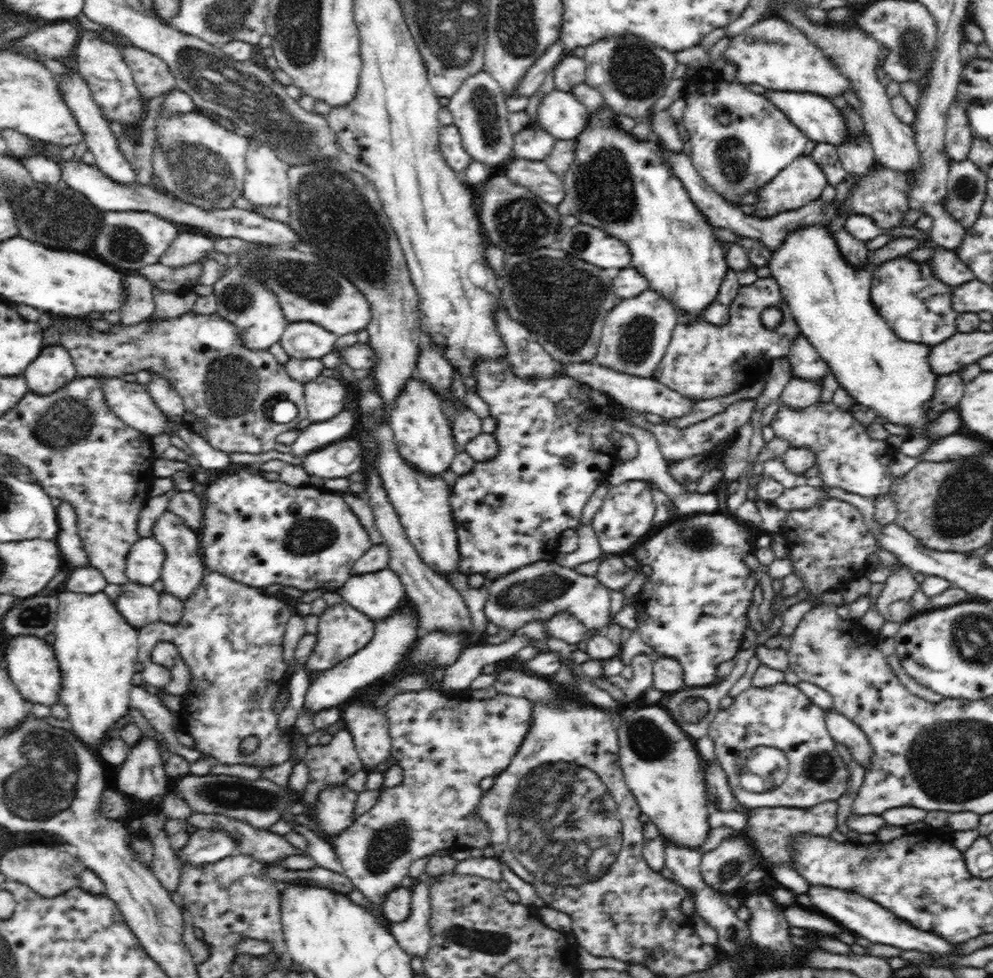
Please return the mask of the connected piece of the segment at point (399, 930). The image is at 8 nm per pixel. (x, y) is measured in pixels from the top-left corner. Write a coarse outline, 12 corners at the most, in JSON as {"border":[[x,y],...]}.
{"border":[[428,881],[411,887],[410,916],[390,924],[412,958],[430,948]]}

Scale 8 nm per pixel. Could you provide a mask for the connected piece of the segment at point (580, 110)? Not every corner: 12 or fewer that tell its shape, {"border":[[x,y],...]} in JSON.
{"border":[[554,89],[538,106],[538,127],[556,141],[576,139],[589,110]]}

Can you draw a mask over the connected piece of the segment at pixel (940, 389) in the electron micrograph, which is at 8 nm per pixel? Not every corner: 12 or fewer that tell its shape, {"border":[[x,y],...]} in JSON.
{"border":[[959,372],[937,378],[927,410],[941,414],[957,408],[965,383]]}

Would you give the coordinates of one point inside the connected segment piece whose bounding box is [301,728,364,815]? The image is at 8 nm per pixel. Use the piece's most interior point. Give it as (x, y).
(330, 765)

